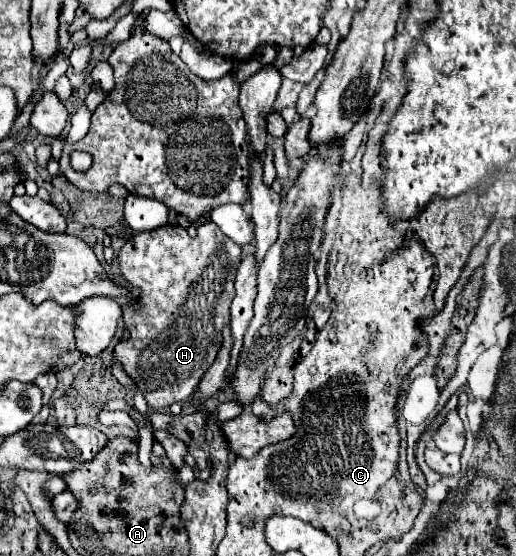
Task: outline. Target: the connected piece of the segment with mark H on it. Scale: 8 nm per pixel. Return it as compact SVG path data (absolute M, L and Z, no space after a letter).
M210 220L198 226L196 238L190 238L182 226L166 224L156 230L140 232L128 240L118 252L118 262L126 282L140 292L140 304L122 308L124 326L130 336L114 348L110 366L120 364L122 372L142 388L146 404L152 410L164 410L172 402L184 402L194 394L202 374L214 364L214 358L222 348L222 330L230 322L234 274L238 262L242 262L242 248L236 242L230 242L230 238L226 238Z

